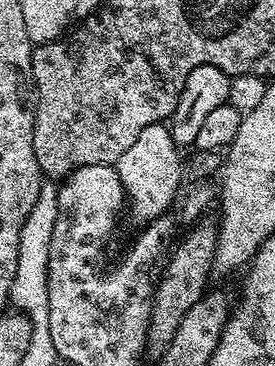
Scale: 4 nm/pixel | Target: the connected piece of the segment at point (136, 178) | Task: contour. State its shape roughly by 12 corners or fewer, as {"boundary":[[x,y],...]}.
{"boundary":[[146,125],[114,166],[140,225],[181,194],[182,151]]}

